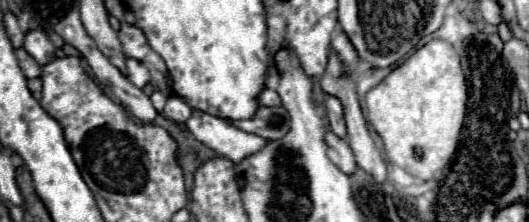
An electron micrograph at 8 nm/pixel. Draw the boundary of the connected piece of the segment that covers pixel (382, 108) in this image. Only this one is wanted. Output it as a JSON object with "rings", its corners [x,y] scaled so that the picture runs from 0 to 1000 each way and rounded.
{"rings":[[[815,176],[788,221],[766,284],[747,302],[716,383],[694,410],[694,545],[716,599],[728,662],[728,707],[739,743],[766,761],[773,788],[811,815],[856,707],[883,491],[883,365],[868,284],[864,230],[837,176]]]}

